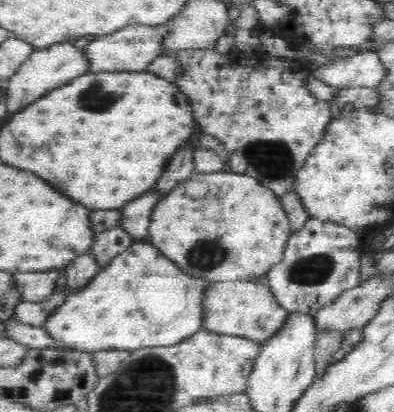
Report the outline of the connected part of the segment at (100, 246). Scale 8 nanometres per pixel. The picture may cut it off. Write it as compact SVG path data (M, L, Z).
M114 227L109 231L96 235L91 253L96 260L96 266L102 270L106 268L114 257L122 253L132 243L128 234L124 234L118 227Z

